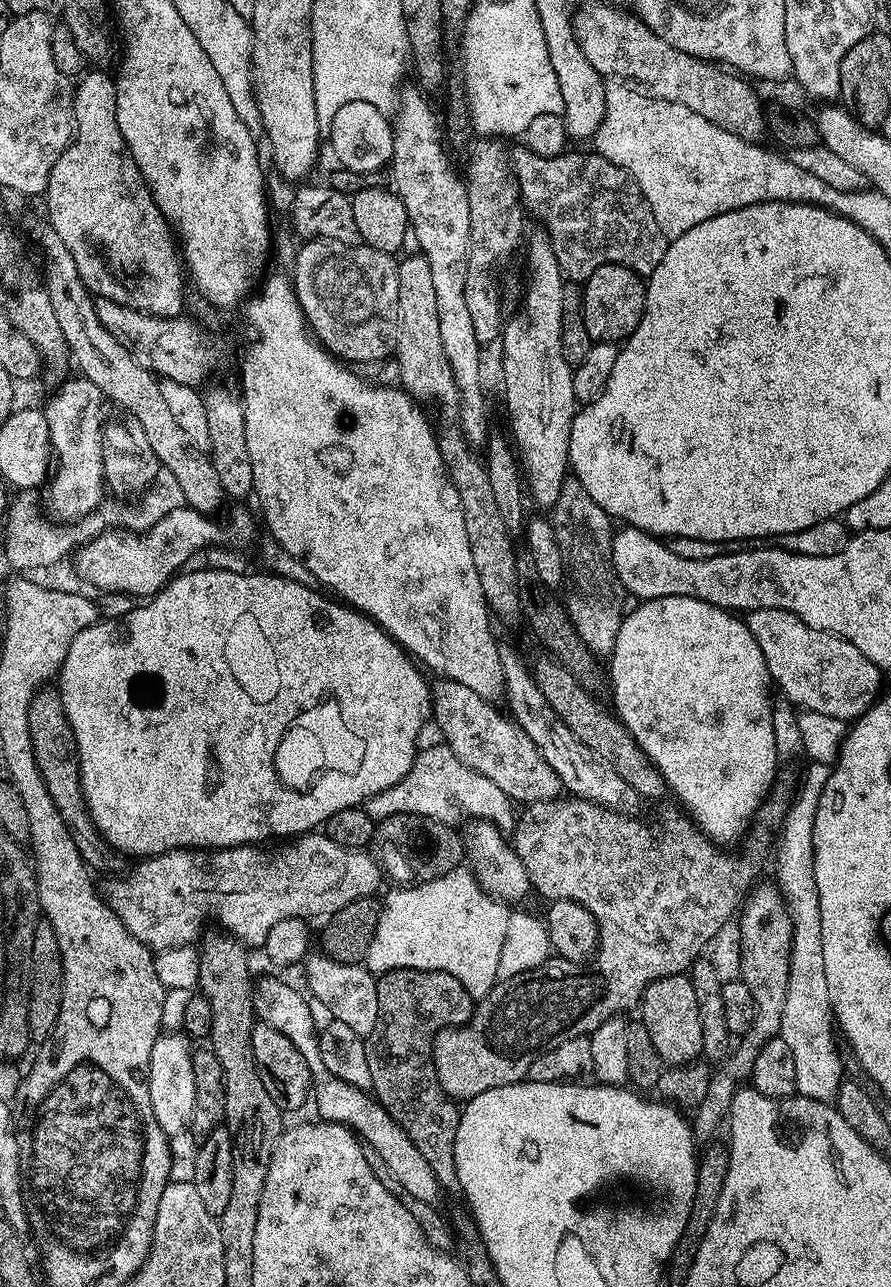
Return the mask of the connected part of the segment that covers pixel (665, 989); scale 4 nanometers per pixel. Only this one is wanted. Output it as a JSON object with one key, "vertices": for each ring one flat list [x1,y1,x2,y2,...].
{"vertices":[[687,975,663,976,646,986,638,1005,639,1019,654,1042,654,1050,665,1065,679,1066,693,1063,702,1053,702,1018,698,1014,698,1001,694,986]]}

